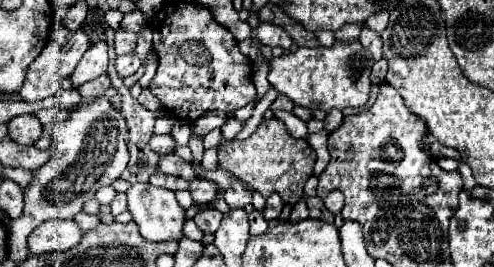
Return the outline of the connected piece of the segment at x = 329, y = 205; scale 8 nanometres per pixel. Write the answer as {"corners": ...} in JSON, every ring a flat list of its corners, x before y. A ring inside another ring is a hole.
{"corners":[[332,191,332,193,324,199,324,205,326,205,326,209,328,209,330,213,338,215,338,213,342,211,342,207,344,207,344,195,342,195,340,191]]}

